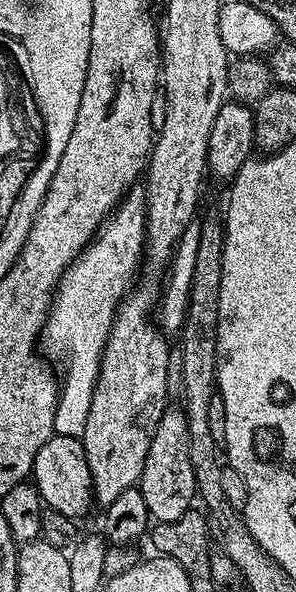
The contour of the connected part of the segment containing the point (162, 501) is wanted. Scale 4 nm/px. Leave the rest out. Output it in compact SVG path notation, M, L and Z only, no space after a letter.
M166 409L162 413L158 429L146 453L146 465L140 474L138 486L142 497L146 497L148 514L156 523L178 521L178 517L182 517L182 513L186 513L193 506L198 495L198 484L194 469L190 465L187 419L183 410Z

